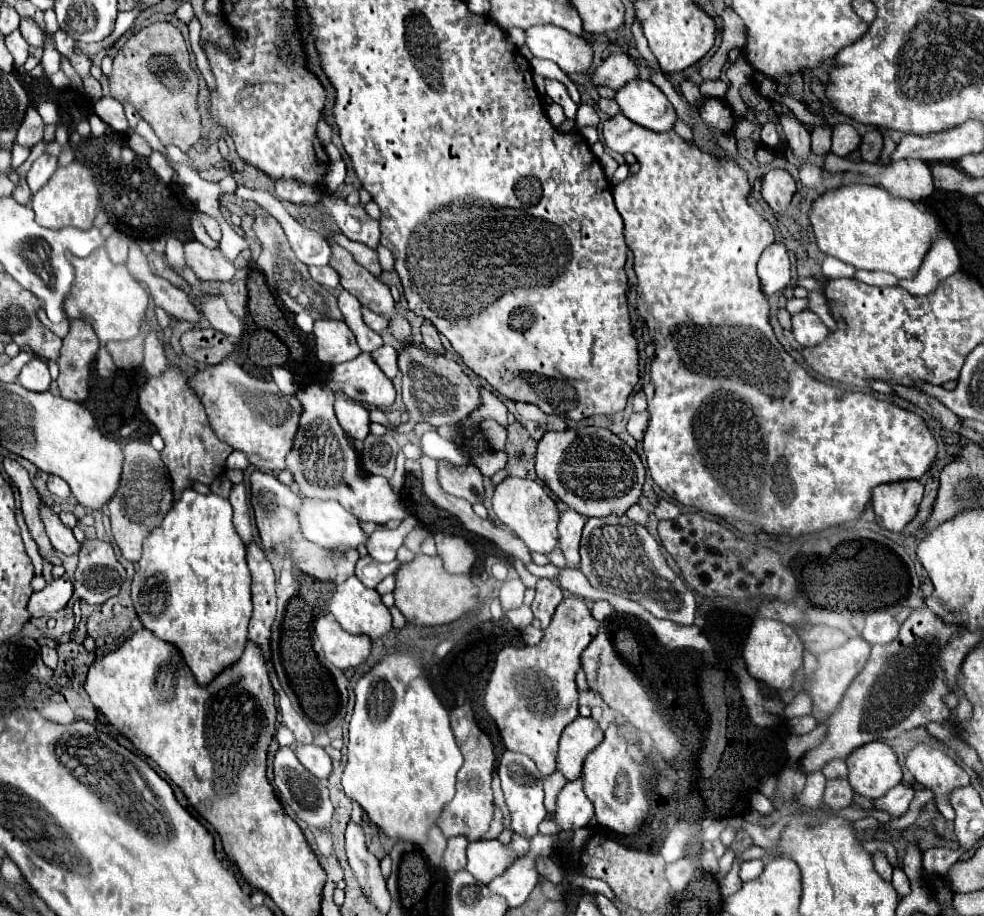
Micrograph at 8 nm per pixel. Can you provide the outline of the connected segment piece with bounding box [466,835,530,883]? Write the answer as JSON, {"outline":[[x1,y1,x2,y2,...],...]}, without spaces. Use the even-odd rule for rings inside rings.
{"outline":[[514,835,512,841,516,841,514,845,502,845,498,839,482,839,476,843,468,845,468,865,466,869,480,881,480,883,490,883,494,877,498,877,500,873,504,873,518,857,520,857,520,841,528,841,528,849,530,849,530,839,524,835]]}

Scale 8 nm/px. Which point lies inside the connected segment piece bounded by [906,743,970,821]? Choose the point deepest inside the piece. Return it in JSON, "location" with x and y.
{"location":[931,767]}

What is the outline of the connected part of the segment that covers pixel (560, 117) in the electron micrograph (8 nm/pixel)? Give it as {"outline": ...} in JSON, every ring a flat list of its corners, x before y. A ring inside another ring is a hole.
{"outline":[[550,105,546,113,548,113,548,119,552,121,554,127,560,127,566,121,566,115,564,115,563,108,560,105]]}

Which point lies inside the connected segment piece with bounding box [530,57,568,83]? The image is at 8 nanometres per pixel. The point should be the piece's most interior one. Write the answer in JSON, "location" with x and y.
{"location":[543,67]}

